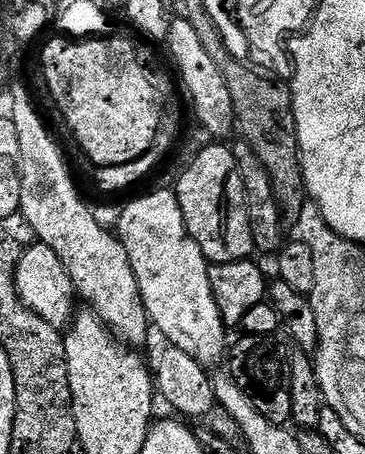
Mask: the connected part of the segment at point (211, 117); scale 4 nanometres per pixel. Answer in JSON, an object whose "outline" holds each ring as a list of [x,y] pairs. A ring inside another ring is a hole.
{"outline":[[[187,18],[181,19],[180,24],[169,23],[166,39],[168,39],[168,52],[172,55],[177,70],[180,71],[180,80],[184,83],[189,98],[192,99],[197,122],[212,135],[209,137],[228,138],[224,136],[234,132],[237,122],[234,98],[230,98],[230,86],[226,86],[226,78],[222,78],[222,70],[218,70],[214,58],[206,54],[202,41],[198,39],[194,26],[190,26]]]}

